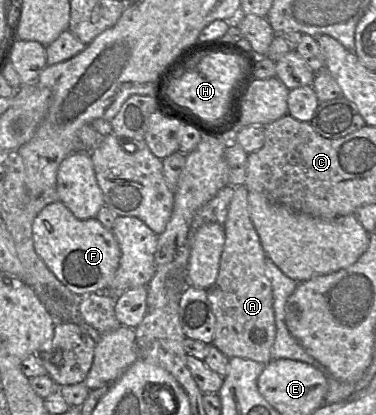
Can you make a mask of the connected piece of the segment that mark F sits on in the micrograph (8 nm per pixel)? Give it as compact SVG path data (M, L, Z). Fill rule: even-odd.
M60 201L45 206L32 223L34 249L48 269L79 297L107 292L119 266L121 251L112 231L96 218L77 219Z

